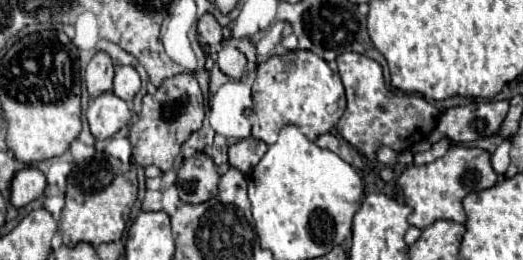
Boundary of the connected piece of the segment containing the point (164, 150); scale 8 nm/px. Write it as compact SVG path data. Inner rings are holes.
M179 73L165 79L153 95L143 97L143 109L139 113L139 119L129 129L133 161L143 167L155 165L161 171L169 171L173 167L173 159L181 151L181 145L189 139L193 131L201 129L203 115L203 93L191 73Z

